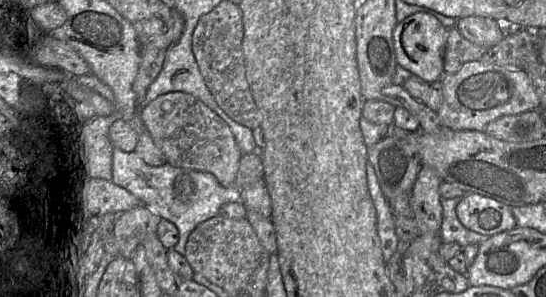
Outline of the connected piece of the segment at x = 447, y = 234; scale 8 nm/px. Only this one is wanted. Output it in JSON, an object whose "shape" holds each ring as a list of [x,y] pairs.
{"shape":[[[441,197],[443,210],[441,224],[442,243],[457,243],[462,248],[467,245],[480,245],[490,236],[471,231],[461,224],[456,213],[456,208],[461,198],[448,199]]]}

